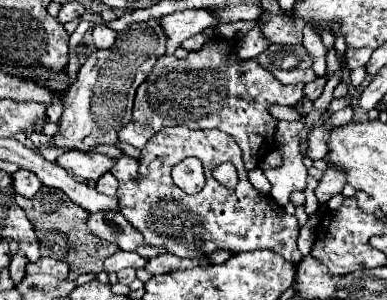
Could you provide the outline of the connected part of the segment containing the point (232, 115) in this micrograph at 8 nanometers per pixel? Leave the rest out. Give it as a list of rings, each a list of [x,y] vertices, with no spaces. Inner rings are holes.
[[[212,40],[186,58],[160,56],[148,80],[138,88],[134,98],[134,114],[118,138],[120,142],[144,148],[144,144],[166,126],[218,128],[234,136],[242,150],[246,170],[254,170],[260,158],[276,149],[276,120],[268,114],[270,104],[296,106],[304,98],[304,84],[284,86],[256,60],[238,60],[236,48],[226,40]]]

